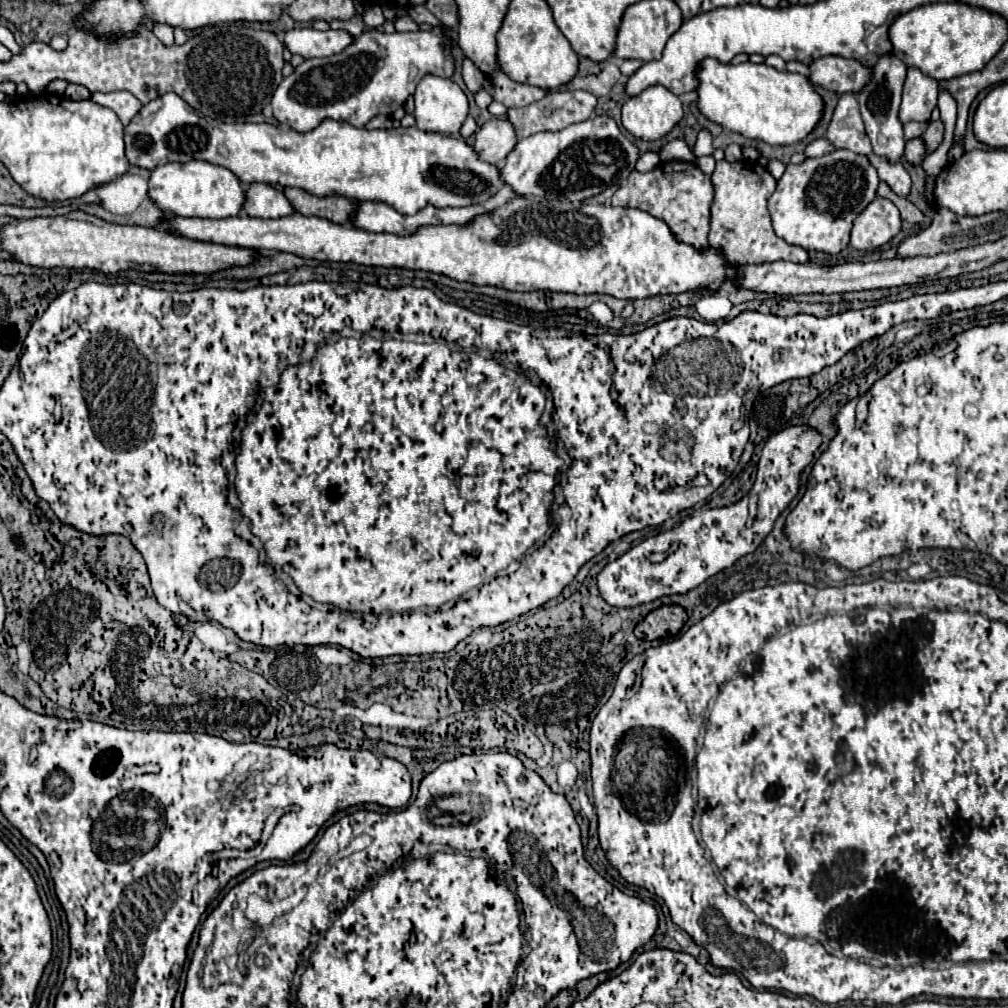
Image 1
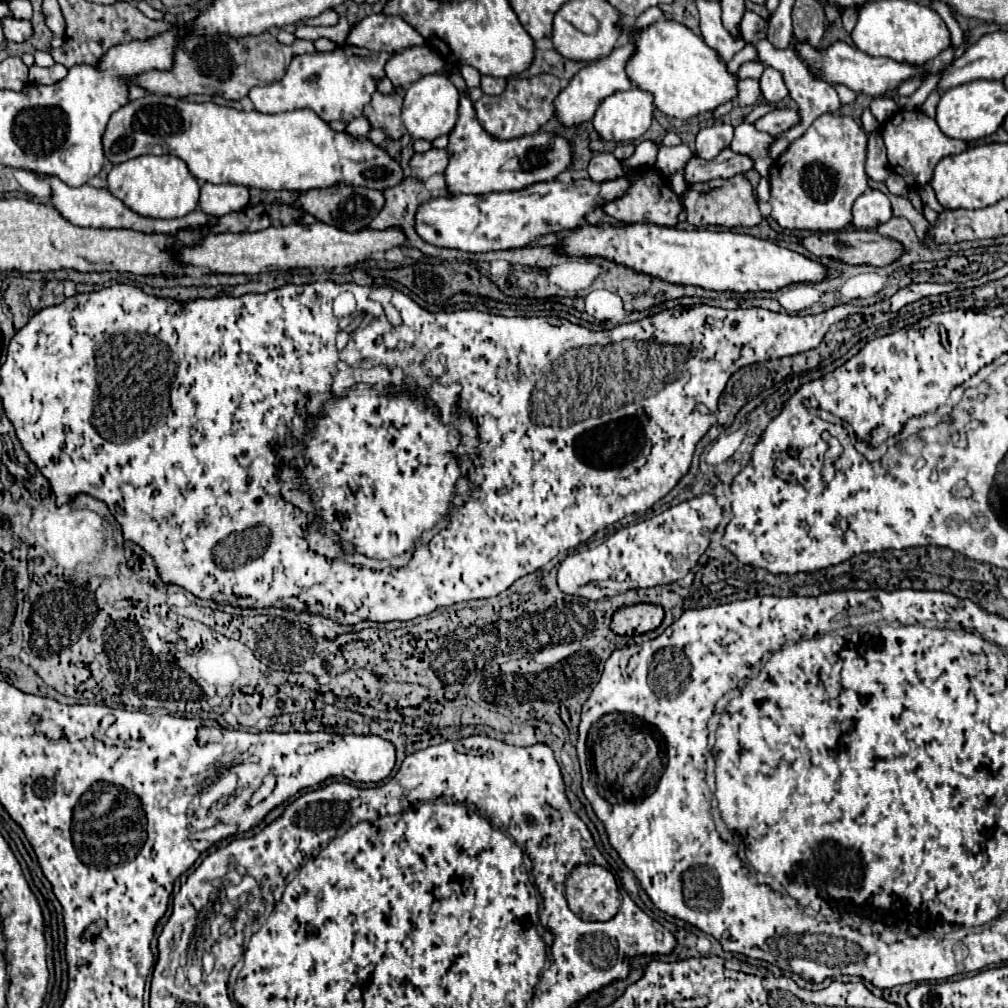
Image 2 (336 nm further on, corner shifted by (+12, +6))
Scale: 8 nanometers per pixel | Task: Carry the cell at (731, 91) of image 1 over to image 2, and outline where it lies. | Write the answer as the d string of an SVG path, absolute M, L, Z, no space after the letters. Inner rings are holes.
M662 20L652 24L648 30L638 34L632 42L636 42L638 50L632 56L632 62L628 62L628 78L640 88L654 96L654 106L672 116L672 118L692 118L704 112L712 112L718 106L732 102L738 98L738 78L726 68L726 62L718 56L716 50L706 46L706 42L696 36L692 30L678 22Z

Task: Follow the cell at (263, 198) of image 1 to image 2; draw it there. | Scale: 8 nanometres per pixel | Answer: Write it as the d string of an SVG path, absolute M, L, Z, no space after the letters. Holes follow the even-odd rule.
M210 184L200 188L200 208L206 214L224 216L230 212L242 212L250 204L250 192L238 184Z

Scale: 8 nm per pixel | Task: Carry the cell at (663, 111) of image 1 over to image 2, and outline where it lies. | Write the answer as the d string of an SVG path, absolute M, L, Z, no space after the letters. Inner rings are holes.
M630 88L608 96L596 110L594 128L604 140L632 142L640 138L652 124L652 94Z

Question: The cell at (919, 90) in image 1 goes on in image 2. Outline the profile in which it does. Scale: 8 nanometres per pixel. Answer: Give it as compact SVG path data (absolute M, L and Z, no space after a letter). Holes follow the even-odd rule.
M878 96L870 102L870 110L878 122L886 122L898 112L898 104L896 104L896 98L892 96Z

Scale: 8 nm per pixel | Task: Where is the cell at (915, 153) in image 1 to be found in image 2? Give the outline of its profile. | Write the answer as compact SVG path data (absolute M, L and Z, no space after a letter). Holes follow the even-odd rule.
M898 110L888 122L882 124L880 134L884 138L886 150L888 150L888 162L890 168L900 174L910 188L920 188L926 182L930 182L934 166L944 158L952 154L960 154L968 148L966 142L948 138L936 124L936 120L928 118L922 110Z

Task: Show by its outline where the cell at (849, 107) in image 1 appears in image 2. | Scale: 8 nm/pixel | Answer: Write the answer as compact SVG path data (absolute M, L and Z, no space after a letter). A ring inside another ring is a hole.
M778 108L766 116L762 116L754 126L762 132L768 132L768 134L784 134L788 132L790 128L794 128L796 124L800 124L800 114L798 110L788 110L788 108Z

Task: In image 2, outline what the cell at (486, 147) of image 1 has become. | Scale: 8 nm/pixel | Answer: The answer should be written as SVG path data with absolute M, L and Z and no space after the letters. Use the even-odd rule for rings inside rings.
M436 148L424 154L414 154L414 158L410 160L412 178L420 178L420 180L428 180L432 174L444 172L446 166L448 166L448 152Z

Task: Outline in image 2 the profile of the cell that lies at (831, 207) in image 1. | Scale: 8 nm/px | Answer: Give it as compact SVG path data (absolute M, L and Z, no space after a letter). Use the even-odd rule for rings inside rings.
M822 114L812 126L780 154L770 168L772 218L788 230L832 232L842 230L852 220L852 204L864 194L868 174L864 174L866 132L850 118Z

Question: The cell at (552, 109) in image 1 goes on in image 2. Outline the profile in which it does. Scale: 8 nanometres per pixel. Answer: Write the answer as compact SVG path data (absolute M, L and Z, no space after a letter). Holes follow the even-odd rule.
M540 74L528 80L518 80L518 78L508 78L506 92L500 96L482 96L478 102L474 102L476 116L484 130L492 134L494 138L500 140L510 140L526 134L538 132L554 114L556 106L554 100L562 92L560 80L552 74Z

